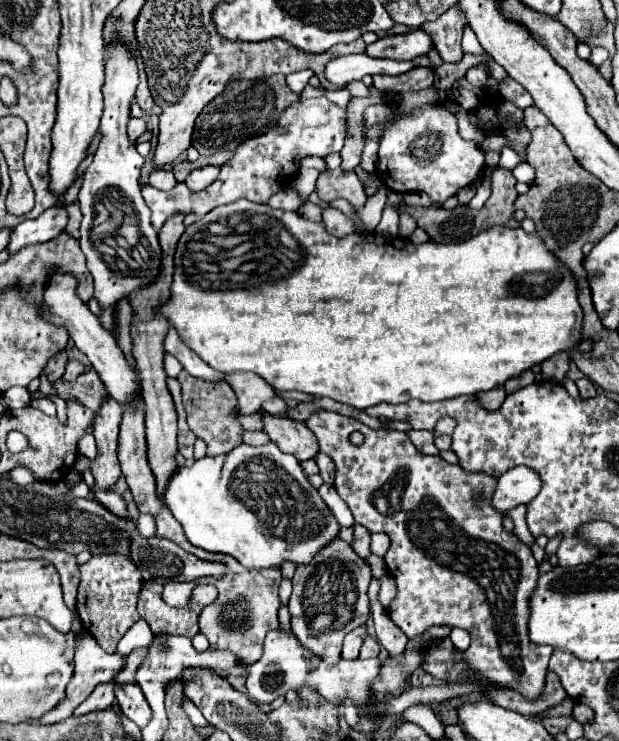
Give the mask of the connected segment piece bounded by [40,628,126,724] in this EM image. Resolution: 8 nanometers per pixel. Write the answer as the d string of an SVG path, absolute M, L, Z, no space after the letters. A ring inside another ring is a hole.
M84 628L78 630L76 636L78 636L78 644L76 644L76 656L74 656L74 664L76 664L76 668L74 668L74 680L70 680L70 688L66 690L66 700L64 700L64 704L60 704L54 712L48 712L48 714L40 720L42 724L56 724L56 722L62 722L62 720L66 720L68 716L72 716L74 708L76 708L78 704L82 704L82 702L92 694L92 690L94 690L98 684L112 682L112 680L118 676L118 672L124 668L124 664L126 664L126 658L124 658L124 656L120 656L120 654L106 654L106 652L98 646L98 642L96 642Z

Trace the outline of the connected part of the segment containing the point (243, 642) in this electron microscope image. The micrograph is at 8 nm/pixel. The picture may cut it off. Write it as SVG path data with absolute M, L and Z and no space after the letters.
M162 508L160 514L156 514L154 518L156 518L156 534L158 536L164 536L168 540L178 542L180 548L184 548L186 552L192 552L194 556L198 556L202 560L224 562L226 564L224 576L220 576L220 578L202 578L202 580L196 580L196 582L166 582L164 584L164 592L162 592L162 600L168 606L186 606L194 586L198 586L198 584L214 584L218 588L218 600L202 610L200 632L210 640L212 648L226 648L226 650L234 652L236 656L242 656L242 660L246 660L246 664L254 664L262 656L262 646L264 646L266 634L270 630L278 628L278 610L280 610L278 584L282 580L280 570L278 568L246 570L230 556L212 554L212 552L206 552L202 548L192 546L186 540L180 522L172 516L172 512L168 508Z

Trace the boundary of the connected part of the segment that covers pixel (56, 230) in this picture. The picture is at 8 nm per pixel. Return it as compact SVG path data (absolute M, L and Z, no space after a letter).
M54 206L48 208L46 212L42 212L38 218L34 220L24 220L22 224L18 224L12 232L12 240L8 244L10 254L18 252L24 246L30 244L38 244L38 242L48 242L52 238L56 238L58 234L64 232L68 222L68 214L64 210L64 206Z

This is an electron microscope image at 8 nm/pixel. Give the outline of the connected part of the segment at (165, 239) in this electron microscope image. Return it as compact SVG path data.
M172 216L164 228L158 232L158 240L162 244L162 272L158 276L158 280L150 286L146 286L144 290L138 290L128 302L130 308L134 312L132 316L132 328L130 328L130 336L132 336L132 356L136 360L136 370L140 374L142 380L142 398L144 398L144 412L146 412L146 442L148 442L148 464L154 472L156 478L156 494L162 500L166 486L170 482L170 478L174 476L174 472L178 470L176 464L176 454L178 454L178 442L176 442L176 434L178 434L178 426L176 426L176 410L172 404L172 396L166 388L166 374L164 374L164 348L162 348L162 340L168 332L168 320L160 314L156 314L156 308L166 304L170 300L170 284L172 284L172 274L174 274L174 250L176 244L184 232L184 224L182 224L184 216Z

